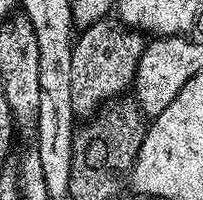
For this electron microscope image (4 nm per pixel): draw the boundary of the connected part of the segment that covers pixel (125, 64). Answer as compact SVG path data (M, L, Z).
M102 19L94 25L86 25L76 34L71 51L71 103L73 116L88 119L98 112L106 103L128 94L133 88L133 80L139 67L147 41L136 29L130 29L119 19Z

